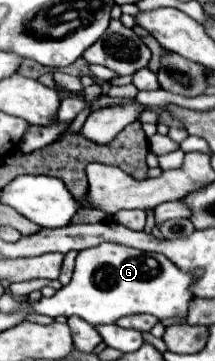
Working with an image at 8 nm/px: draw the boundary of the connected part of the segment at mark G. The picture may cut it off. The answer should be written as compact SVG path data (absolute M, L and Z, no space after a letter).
M104 242L96 248L88 248L88 250L78 252L76 270L74 270L74 276L72 276L68 286L58 290L52 298L42 298L42 300L30 302L30 304L32 304L34 312L38 312L38 314L46 314L50 318L78 316L92 326L112 324L118 318L132 316L132 314L152 314L158 320L162 320L162 318L186 318L188 304L194 298L192 290L190 290L192 280L196 280L194 272L180 272L180 268L176 268L176 264L172 264L164 254L140 252L136 248Z

